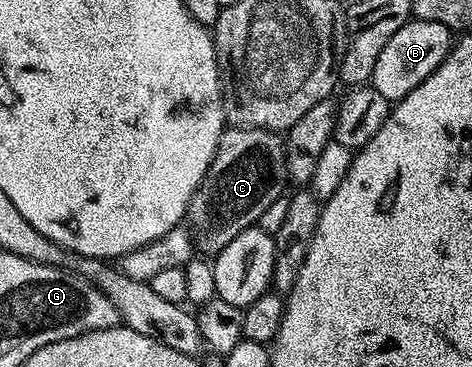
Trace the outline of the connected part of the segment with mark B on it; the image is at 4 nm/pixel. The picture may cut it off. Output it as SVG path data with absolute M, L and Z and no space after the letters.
M411 18L385 43L385 48L381 50L377 64L373 67L370 87L375 88L381 98L402 102L409 90L421 86L421 82L425 82L425 78L429 78L429 74L433 74L433 70L441 66L441 62L451 53L452 47L452 29L446 28L441 22Z

